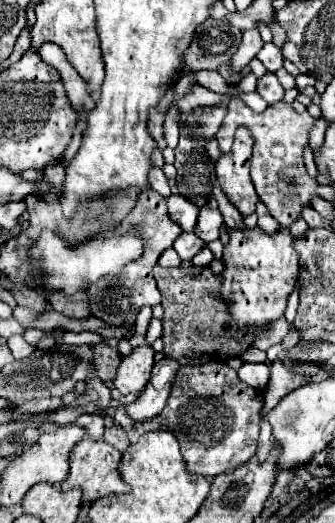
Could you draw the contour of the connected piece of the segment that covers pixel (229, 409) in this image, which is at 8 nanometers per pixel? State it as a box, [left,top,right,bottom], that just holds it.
[115,362,261,478]

